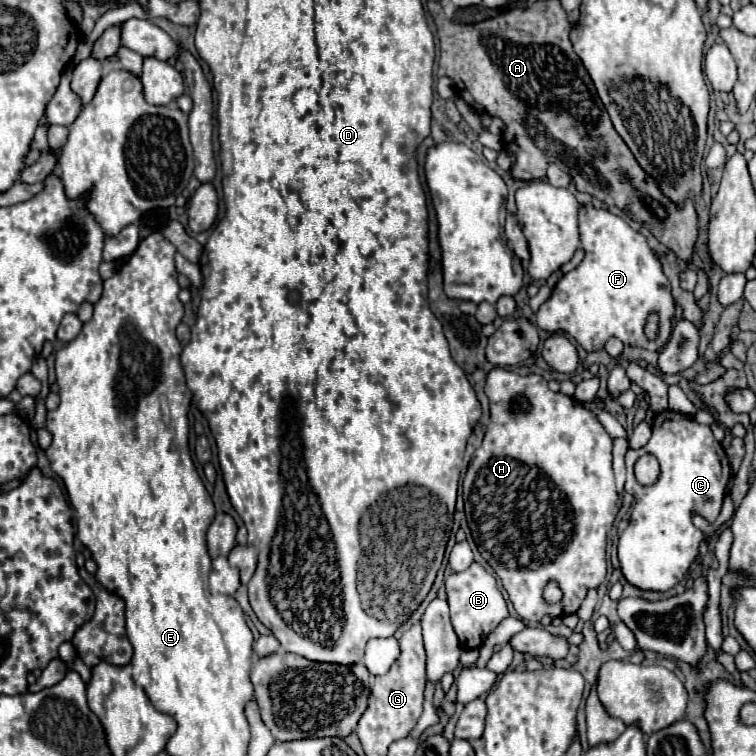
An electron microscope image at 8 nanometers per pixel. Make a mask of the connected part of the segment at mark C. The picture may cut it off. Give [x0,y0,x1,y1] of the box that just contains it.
[618,409,730,591]

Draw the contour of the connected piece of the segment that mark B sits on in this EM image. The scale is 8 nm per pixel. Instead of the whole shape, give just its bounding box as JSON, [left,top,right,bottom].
[446,563,508,649]

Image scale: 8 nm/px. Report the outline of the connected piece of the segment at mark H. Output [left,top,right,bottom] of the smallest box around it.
[462,367,620,623]

